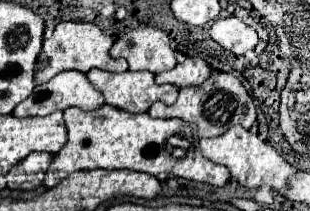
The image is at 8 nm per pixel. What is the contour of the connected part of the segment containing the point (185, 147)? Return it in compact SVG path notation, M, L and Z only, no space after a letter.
M106 104L94 112L68 108L64 110L64 122L68 128L68 142L54 156L54 162L46 172L46 188L58 186L72 172L96 168L134 170L154 176L172 174L178 178L206 182L212 186L224 186L230 180L230 174L224 166L218 166L202 156L196 126L190 122L150 118L148 114L128 114Z

